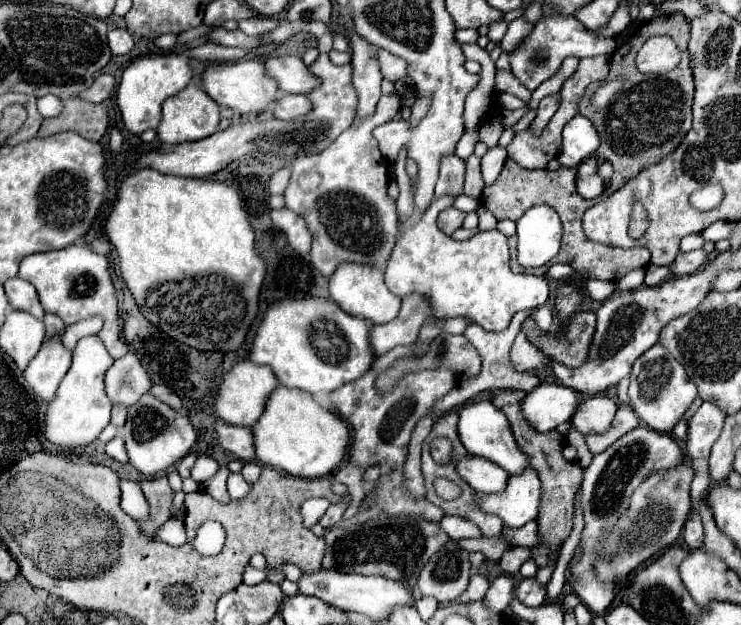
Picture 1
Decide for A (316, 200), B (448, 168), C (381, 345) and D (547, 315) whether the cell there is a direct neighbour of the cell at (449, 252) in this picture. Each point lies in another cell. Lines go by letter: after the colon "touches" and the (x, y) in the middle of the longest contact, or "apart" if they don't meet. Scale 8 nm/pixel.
A: touches (391, 251)
B: touches (445, 195)
C: touches (421, 296)
D: touches (539, 306)

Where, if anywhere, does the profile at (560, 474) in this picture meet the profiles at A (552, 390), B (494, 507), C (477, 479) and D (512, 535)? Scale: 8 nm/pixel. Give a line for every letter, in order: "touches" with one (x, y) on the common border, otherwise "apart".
A: touches (530, 424)
B: touches (540, 490)
C: apart
D: touches (537, 534)

